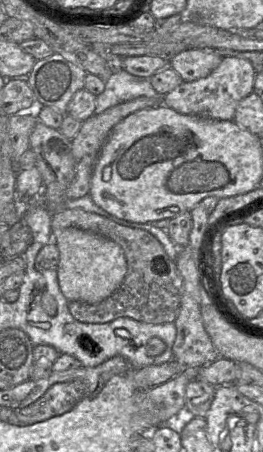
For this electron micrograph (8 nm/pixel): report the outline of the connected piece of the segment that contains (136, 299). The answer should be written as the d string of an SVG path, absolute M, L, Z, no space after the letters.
M81 208L61 210L53 214L52 232L69 227L76 227L115 241L123 249L127 262L127 274L122 284L107 299L97 304L68 302L69 311L76 320L91 324L108 323L119 317L129 317L150 324L175 321L181 304L182 279L175 261L168 257L155 236L146 230L120 225Z

